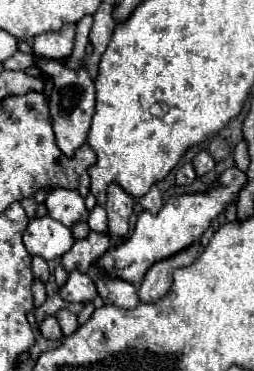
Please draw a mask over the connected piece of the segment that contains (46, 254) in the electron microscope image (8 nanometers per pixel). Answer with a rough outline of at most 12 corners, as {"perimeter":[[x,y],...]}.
{"perimeter":[[51,216],[33,218],[23,234],[29,254],[61,258],[75,242]]}

